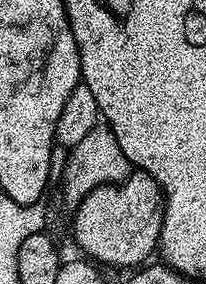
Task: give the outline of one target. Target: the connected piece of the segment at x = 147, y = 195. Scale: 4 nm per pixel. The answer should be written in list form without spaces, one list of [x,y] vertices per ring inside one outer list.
[[[138,171],[128,173],[122,184],[97,187],[74,206],[75,241],[88,253],[84,254],[100,266],[142,266],[148,260],[146,257],[159,248],[164,200],[159,181],[153,179],[153,175]]]

